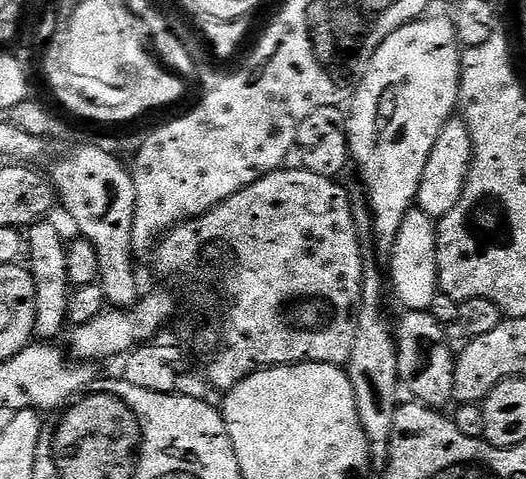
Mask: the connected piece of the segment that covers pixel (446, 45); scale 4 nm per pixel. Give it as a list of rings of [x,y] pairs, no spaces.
[[[430,18],[409,22],[383,41],[368,68],[361,74],[362,79],[348,105],[350,109],[346,111],[350,161],[354,169],[356,165],[368,188],[366,196],[368,208],[372,210],[374,242],[384,255],[391,254],[400,224],[414,208],[422,183],[422,171],[426,171],[426,163],[429,162],[438,135],[459,108],[462,47],[457,39],[455,24],[451,18]]]

